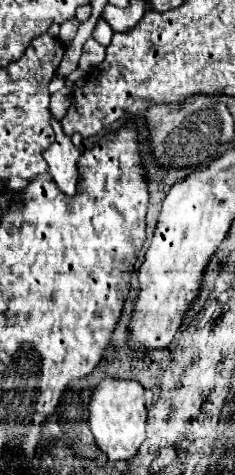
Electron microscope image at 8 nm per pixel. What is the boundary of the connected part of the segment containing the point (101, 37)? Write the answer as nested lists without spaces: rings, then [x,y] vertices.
[[[100,17],[98,23],[96,23],[96,27],[94,27],[94,31],[92,31],[92,37],[96,37],[100,45],[108,45],[110,39],[112,39],[112,35],[114,35],[114,31],[112,31],[110,23]]]

